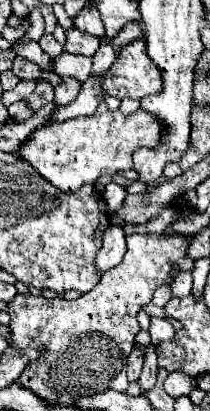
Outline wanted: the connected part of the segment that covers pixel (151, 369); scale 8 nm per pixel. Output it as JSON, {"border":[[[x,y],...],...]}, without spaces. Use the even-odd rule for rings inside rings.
{"border":[[[135,344],[137,350],[143,352],[143,370],[141,370],[141,388],[147,392],[155,386],[157,380],[157,354],[155,354],[155,346],[143,346],[143,344]]]}

